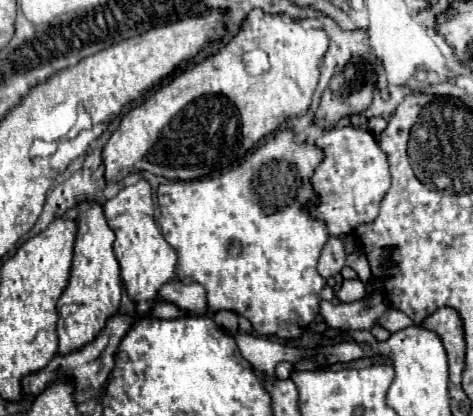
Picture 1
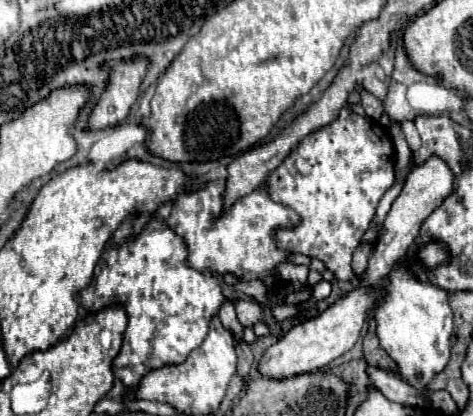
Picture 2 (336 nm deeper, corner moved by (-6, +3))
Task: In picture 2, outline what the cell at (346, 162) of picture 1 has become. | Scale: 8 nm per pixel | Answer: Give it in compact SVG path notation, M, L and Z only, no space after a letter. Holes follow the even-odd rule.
M342 109L340 117L332 125L304 137L298 149L274 173L268 175L266 183L270 189L270 197L276 203L292 207L302 219L296 229L284 229L276 233L278 245L292 253L318 257L326 263L326 267L336 275L338 281L358 281L352 271L352 253L360 245L364 231L368 229L376 213L378 201L396 183L394 159L396 157L390 135L384 129L372 129L372 121L368 117L360 117L348 109Z

